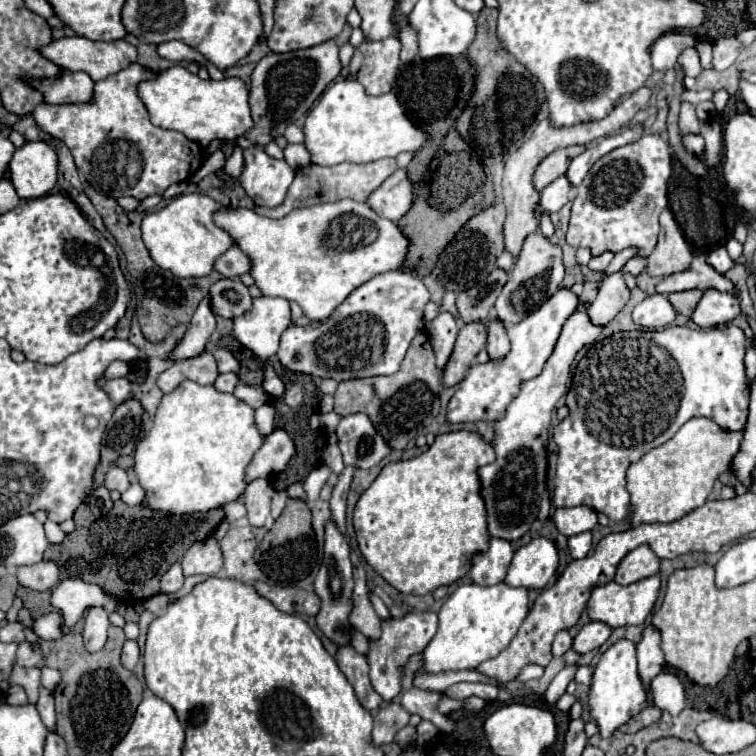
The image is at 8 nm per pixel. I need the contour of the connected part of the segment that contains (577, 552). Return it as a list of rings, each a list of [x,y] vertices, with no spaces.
[[[590,531],[572,535],[568,539],[568,551],[570,551],[572,559],[584,559],[588,555],[590,547],[592,547],[592,533]]]

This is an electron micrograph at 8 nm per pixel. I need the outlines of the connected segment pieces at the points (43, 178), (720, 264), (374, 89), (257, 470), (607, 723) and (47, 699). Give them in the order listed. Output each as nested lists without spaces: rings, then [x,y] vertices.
[[[28,141],[10,161],[10,181],[20,199],[42,197],[56,185],[56,153],[48,143]]]
[[[716,247],[714,251],[710,251],[706,257],[706,263],[712,265],[718,273],[726,273],[734,265],[734,261],[728,257],[728,251],[724,247]]]
[[[396,35],[382,41],[362,41],[348,67],[342,69],[342,77],[358,81],[366,95],[390,93],[400,67],[400,47],[402,45]]]
[[[276,429],[270,437],[266,437],[264,445],[252,457],[246,467],[246,483],[258,477],[270,477],[272,473],[280,473],[286,469],[290,457],[294,453],[294,443],[284,429]]]
[[[620,639],[614,643],[594,667],[590,691],[588,691],[588,711],[594,723],[598,725],[600,737],[610,737],[616,729],[620,729],[628,719],[632,719],[646,703],[646,689],[638,677],[636,669],[636,645],[628,639]]]
[[[40,687],[40,701],[36,705],[40,717],[42,717],[42,723],[46,725],[46,729],[52,733],[56,731],[56,715],[54,715],[54,697],[48,689]]]

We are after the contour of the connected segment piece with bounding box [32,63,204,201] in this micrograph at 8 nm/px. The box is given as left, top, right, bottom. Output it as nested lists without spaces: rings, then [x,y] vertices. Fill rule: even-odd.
[[[132,63],[130,67],[122,69],[120,73],[114,73],[110,77],[98,81],[94,101],[80,103],[80,105],[40,103],[32,113],[42,131],[60,139],[70,149],[74,163],[76,163],[80,175],[88,181],[88,185],[106,197],[120,199],[124,195],[132,195],[142,201],[150,195],[164,193],[172,183],[190,179],[204,163],[204,151],[200,145],[196,145],[196,141],[190,141],[182,133],[160,129],[150,123],[150,115],[148,115],[146,107],[142,105],[140,97],[136,95],[136,85],[148,77],[154,77],[154,71],[144,69],[138,63]]]

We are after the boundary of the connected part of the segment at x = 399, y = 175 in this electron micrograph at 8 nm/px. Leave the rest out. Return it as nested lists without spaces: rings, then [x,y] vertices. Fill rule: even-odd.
[[[398,169],[366,199],[366,205],[372,207],[380,217],[396,223],[410,209],[412,199],[414,185],[408,181],[406,171]]]

